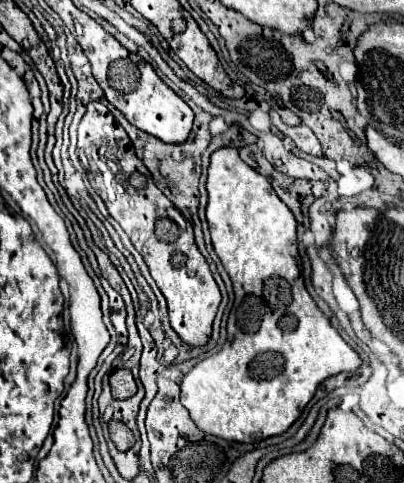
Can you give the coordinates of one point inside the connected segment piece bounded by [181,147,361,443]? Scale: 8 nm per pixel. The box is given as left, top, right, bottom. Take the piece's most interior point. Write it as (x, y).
(280, 346)

